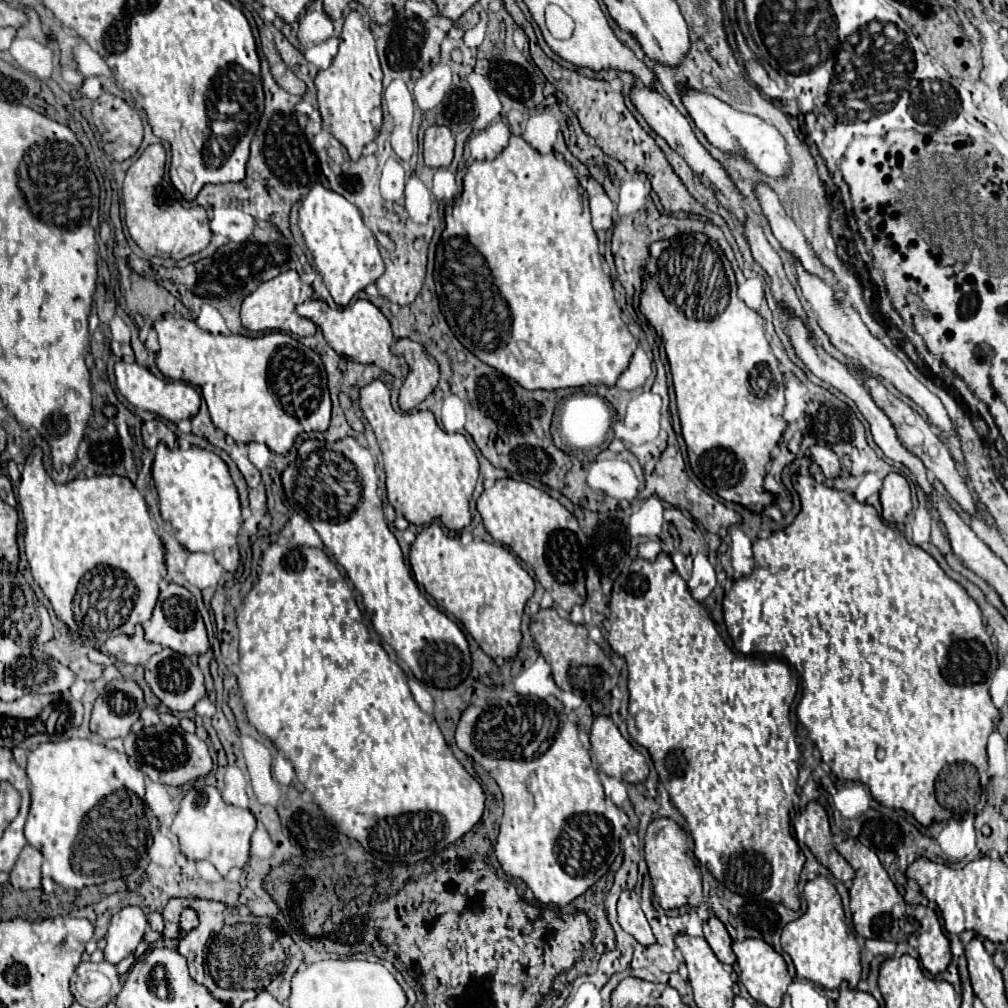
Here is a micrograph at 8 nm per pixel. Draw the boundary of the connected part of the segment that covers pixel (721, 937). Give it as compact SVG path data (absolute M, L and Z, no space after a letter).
M711 916L705 924L703 924L703 932L705 932L705 940L709 942L711 950L715 952L715 956L723 962L723 964L733 964L735 962L735 954L731 950L731 936L725 930L723 922L715 916Z

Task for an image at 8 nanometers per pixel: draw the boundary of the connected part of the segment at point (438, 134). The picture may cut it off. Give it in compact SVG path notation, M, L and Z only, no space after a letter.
M429 126L423 138L425 164L431 168L449 166L453 160L455 138L447 126Z

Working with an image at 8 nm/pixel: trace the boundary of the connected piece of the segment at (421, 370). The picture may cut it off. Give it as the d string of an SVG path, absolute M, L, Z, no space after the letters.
M401 338L391 346L393 354L401 354L409 364L409 376L403 380L399 392L399 408L411 410L433 394L440 378L439 366L427 350L409 338Z

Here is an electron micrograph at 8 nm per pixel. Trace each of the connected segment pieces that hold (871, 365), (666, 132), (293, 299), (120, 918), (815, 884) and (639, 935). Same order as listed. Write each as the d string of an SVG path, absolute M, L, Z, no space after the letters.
M793 258L793 264L795 264L795 274L797 274L797 280L799 280L799 286L803 290L803 296L805 300L809 302L813 314L815 314L815 320L817 324L823 328L823 332L829 336L831 344L843 352L845 356L853 358L855 362L859 362L863 368L867 368L869 372L873 372L875 376L891 382L901 394L909 396L917 406L921 406L925 410L925 414L929 416L929 422L939 430L939 438L947 444L955 464L957 464L957 470L959 472L965 472L967 474L967 468L965 468L965 458L963 458L963 452L961 452L961 440L957 440L957 432L953 428L953 420L949 420L949 414L945 410L945 406L941 404L941 400L929 392L907 368L905 364L891 352L887 350L875 336L871 336L871 332L867 330L867 326L861 322L857 310L851 306L851 304L837 304L837 300L833 300L833 288L829 288L829 284L825 284L819 276L809 276L809 272L805 272L805 268L801 268L801 262L797 258Z
M637 84L631 88L631 100L633 100L635 108L641 112L641 116L645 118L645 122L647 122L661 138L665 138L667 144L669 144L677 154L681 154L681 156L687 160L687 164L689 164L691 170L699 176L699 180L701 180L707 188L711 188L711 190L715 192L715 198L717 198L733 216L737 216L739 222L743 222L745 216L747 216L747 210L745 210L745 206L743 206L743 196L733 188L733 184L729 182L729 178L727 178L723 166L721 166L717 160L713 160L713 158L707 154L707 150L697 142L697 138L695 138L691 126L689 126L687 118L671 104L671 100L669 100L663 92L649 92L649 88L637 86Z
M295 270L283 272L277 278L259 284L259 288L243 300L241 322L243 322L245 328L249 328L253 332L281 330L281 332L291 332L291 334L297 334L297 336L313 336L317 326L311 320L307 320L307 318L303 318L295 312L295 306L299 302L303 302L307 296L309 294L303 290L303 282L299 278L299 274Z
M125 906L119 910L107 930L107 946L105 946L105 960L111 964L119 964L131 952L135 952L137 944L143 940L147 928L147 916L139 906Z
M817 876L805 884L805 900L807 912L789 922L781 932L781 946L791 956L797 976L829 990L839 988L841 982L847 982L849 988L857 988L862 974L861 948L845 924L839 892L825 876Z
M625 890L621 896L619 896L617 902L618 922L621 924L621 928L631 934L639 944L643 946L651 946L655 944L655 936L651 932L651 926L641 910L641 902L639 902L639 896L635 892L629 892Z

